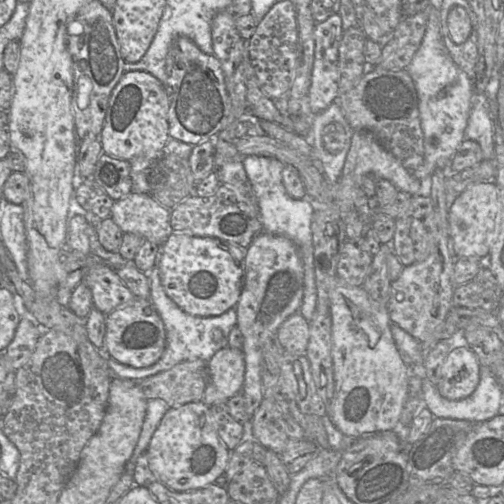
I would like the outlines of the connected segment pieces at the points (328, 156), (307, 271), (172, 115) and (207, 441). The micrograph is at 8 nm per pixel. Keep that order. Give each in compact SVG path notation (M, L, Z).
M333 102L325 110L313 115L309 132L304 136L313 146L315 155L322 162L322 172L330 185L338 183L350 149L354 130L346 120L340 105Z
M248 155L244 156L243 163L257 198L263 230L271 234L289 237L298 248L304 267L304 292L299 312L310 322L317 304L314 246L311 230L314 214L313 205L307 196L303 199L295 199L288 195L282 180L285 164L279 159L268 156Z
M179 36L173 40L166 58L167 79L163 83L169 100L169 135L194 146L207 140L214 140L220 131L234 123L234 106L226 89L221 63L215 55L205 54L188 37Z
M202 400L169 408L147 448L153 474L168 488L178 492L204 488L222 479L230 455L231 451L217 434L210 406Z

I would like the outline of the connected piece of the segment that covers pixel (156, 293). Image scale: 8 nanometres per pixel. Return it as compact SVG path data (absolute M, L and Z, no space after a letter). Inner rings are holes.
M159 245L155 264L151 270L143 271L147 274L150 280L150 299L154 307L161 317L166 331L165 350L160 359L151 366L136 368L126 364L113 364L118 370L113 371L113 375L124 379L141 380L146 377L155 375L159 372L172 368L179 362L185 360L202 359L208 362L211 357L221 348L228 346L228 337L231 329L237 323L236 306L231 307L224 313L216 316L195 316L181 309L165 292L161 283L159 265L163 254L163 246ZM220 329L223 333L223 340L215 342L212 339L212 331Z

